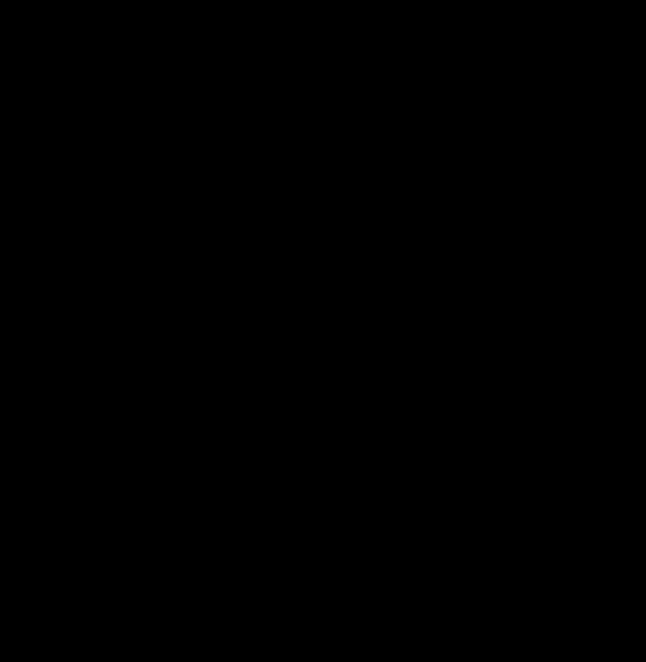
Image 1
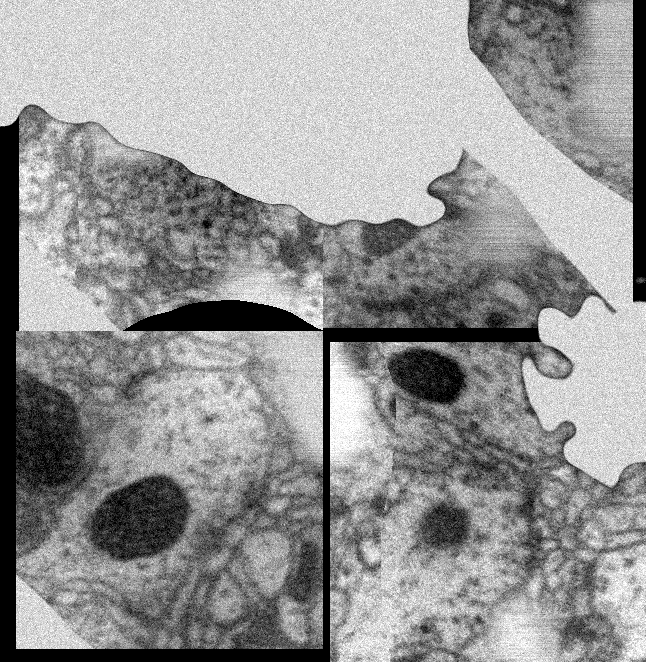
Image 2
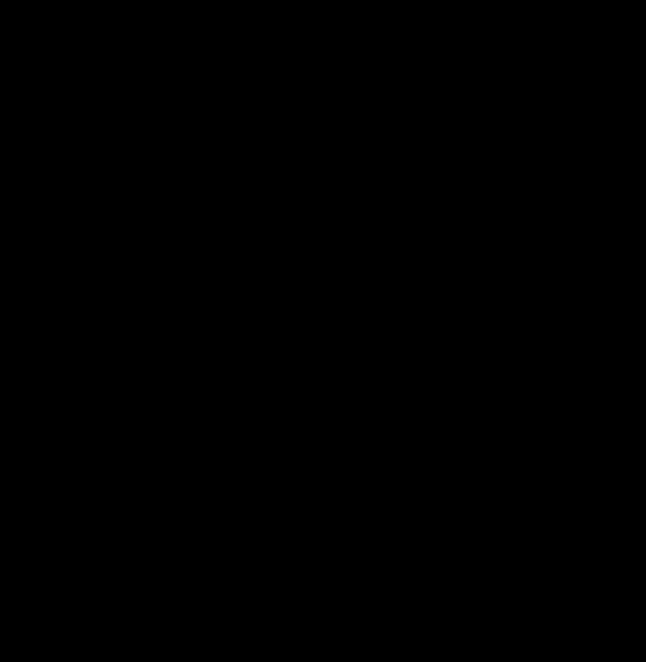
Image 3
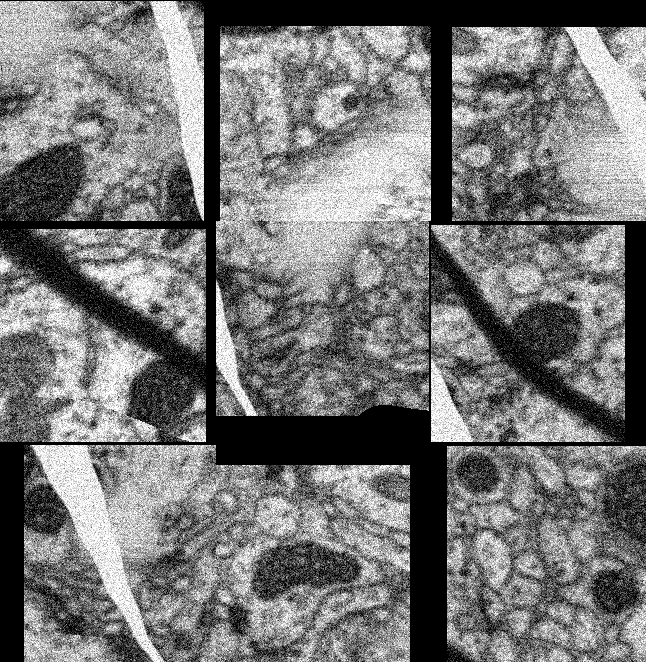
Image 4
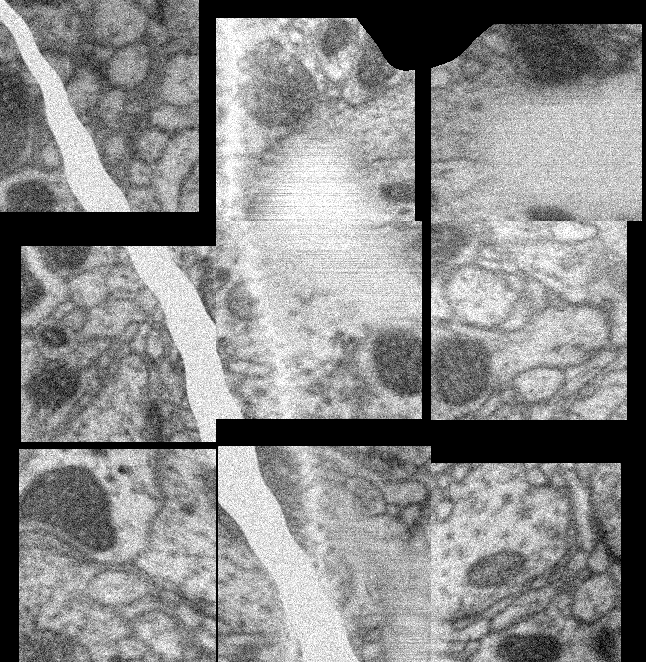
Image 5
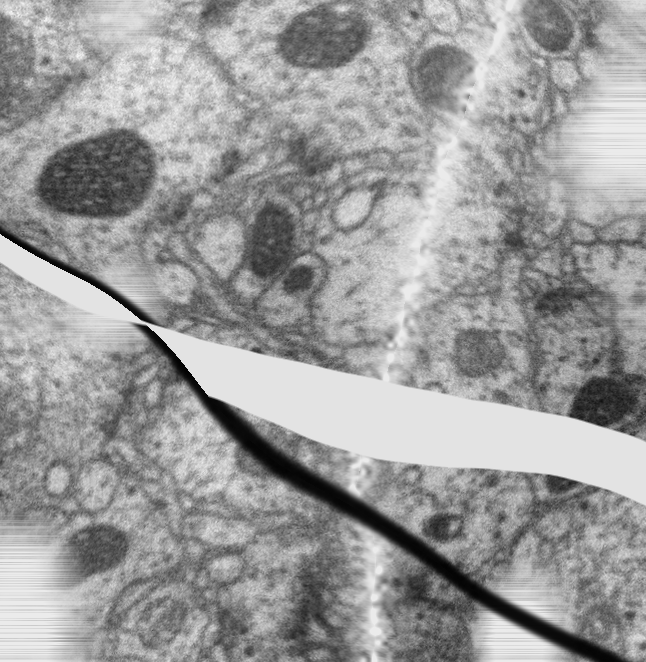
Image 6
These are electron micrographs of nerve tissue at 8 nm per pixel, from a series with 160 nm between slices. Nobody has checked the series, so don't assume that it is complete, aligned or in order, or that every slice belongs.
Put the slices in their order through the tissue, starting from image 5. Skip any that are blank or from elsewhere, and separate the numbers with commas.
5, 4, 6, 2

